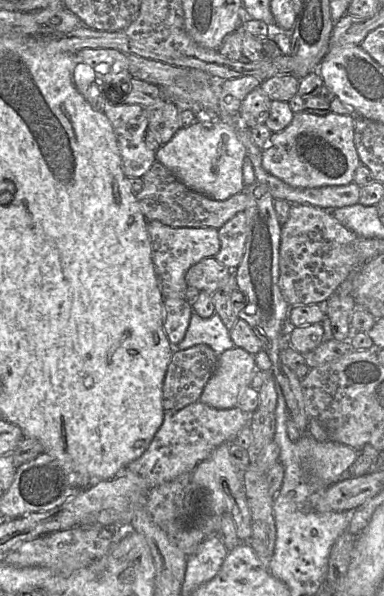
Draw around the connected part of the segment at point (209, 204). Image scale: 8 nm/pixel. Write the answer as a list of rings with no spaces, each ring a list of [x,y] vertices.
[[[156,161],[143,176],[144,187],[136,194],[137,200],[147,221],[157,220],[170,227],[220,229],[238,212],[245,211],[248,196],[245,191],[237,193],[227,200],[219,201],[198,193],[187,187],[162,163]]]

